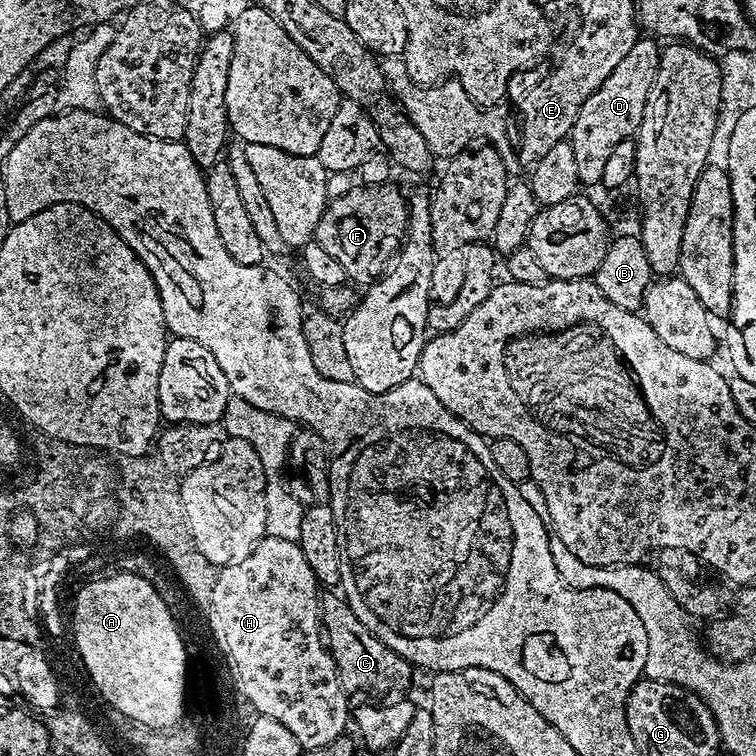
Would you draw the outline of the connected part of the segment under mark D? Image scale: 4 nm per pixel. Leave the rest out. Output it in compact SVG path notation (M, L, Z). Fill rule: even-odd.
M641 38L630 46L626 58L614 66L610 78L586 98L582 110L572 127L571 141L574 154L578 158L578 174L581 185L600 184L602 172L606 170L606 160L610 158L614 146L618 142L635 137L640 131L640 123L646 114L646 102L650 98L650 86L654 86L654 78L658 74L661 45L655 39Z

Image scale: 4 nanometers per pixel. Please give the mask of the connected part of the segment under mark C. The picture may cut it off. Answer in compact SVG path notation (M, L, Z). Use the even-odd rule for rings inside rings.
M328 594L320 602L320 623L324 629L324 639L332 651L334 662L340 671L340 681L345 692L392 692L404 688L414 673L413 665L403 660L398 653L390 650L378 637L350 610L348 601L340 594ZM336 595L336 596L332 596Z

